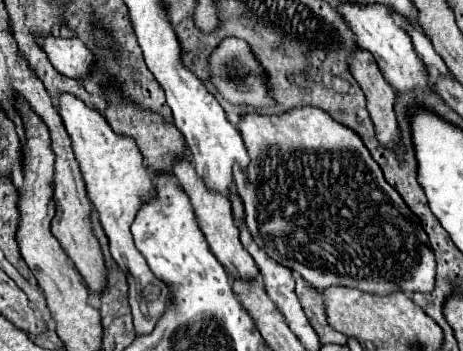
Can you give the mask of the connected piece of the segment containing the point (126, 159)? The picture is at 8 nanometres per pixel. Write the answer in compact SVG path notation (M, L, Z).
M60 94L58 96L58 112L64 120L64 128L72 138L72 148L76 154L76 160L80 162L82 176L86 180L88 196L100 216L102 228L110 240L110 252L112 258L120 268L128 270L128 284L130 284L130 306L134 316L134 330L136 334L150 332L160 316L164 314L164 308L168 306L168 286L160 282L154 272L148 268L144 256L136 250L130 226L134 222L134 216L138 208L152 198L152 176L148 168L144 166L142 154L138 152L136 144L128 136L116 134L106 118L86 106L80 98L72 94Z

